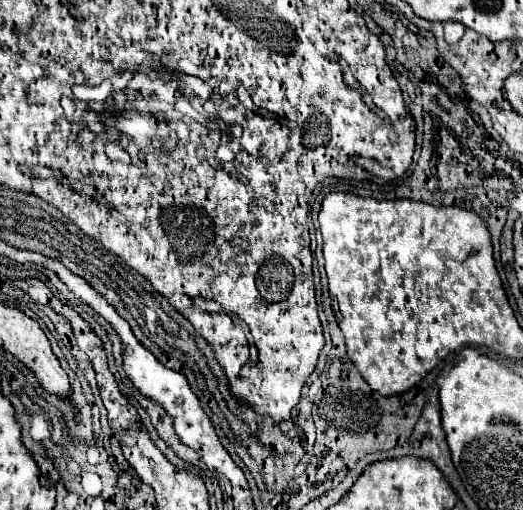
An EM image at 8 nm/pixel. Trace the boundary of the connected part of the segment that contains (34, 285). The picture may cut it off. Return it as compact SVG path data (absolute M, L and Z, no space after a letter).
M38 279L16 280L18 288L25 291L29 296L41 305L52 305L53 293Z

